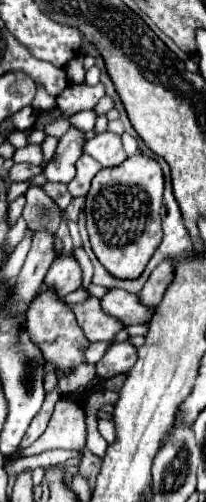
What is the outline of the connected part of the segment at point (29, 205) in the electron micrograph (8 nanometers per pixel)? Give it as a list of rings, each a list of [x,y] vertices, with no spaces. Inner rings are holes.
[[[36,185],[28,187],[26,191],[26,207],[22,217],[28,223],[28,229],[34,233],[38,229],[46,229],[48,233],[56,233],[60,221],[62,221],[62,211],[58,205]]]

